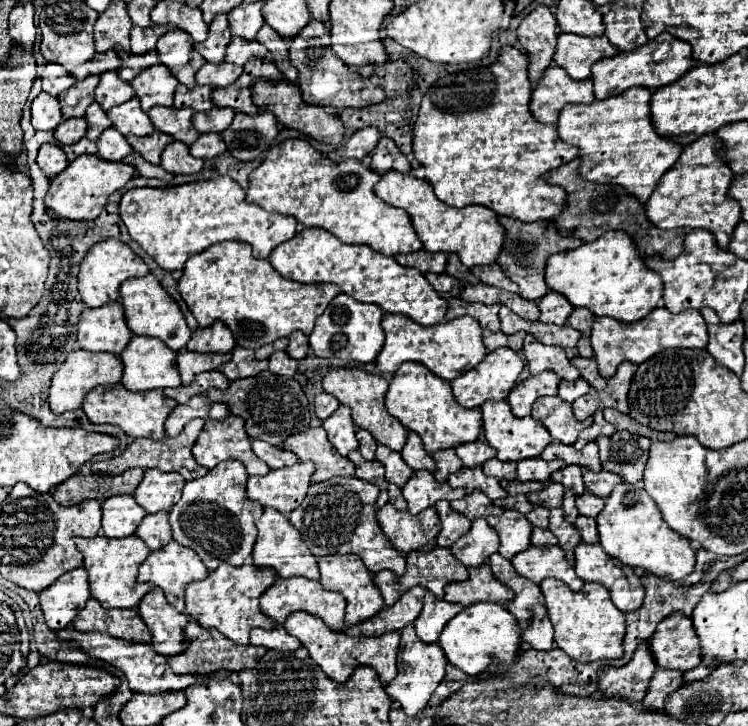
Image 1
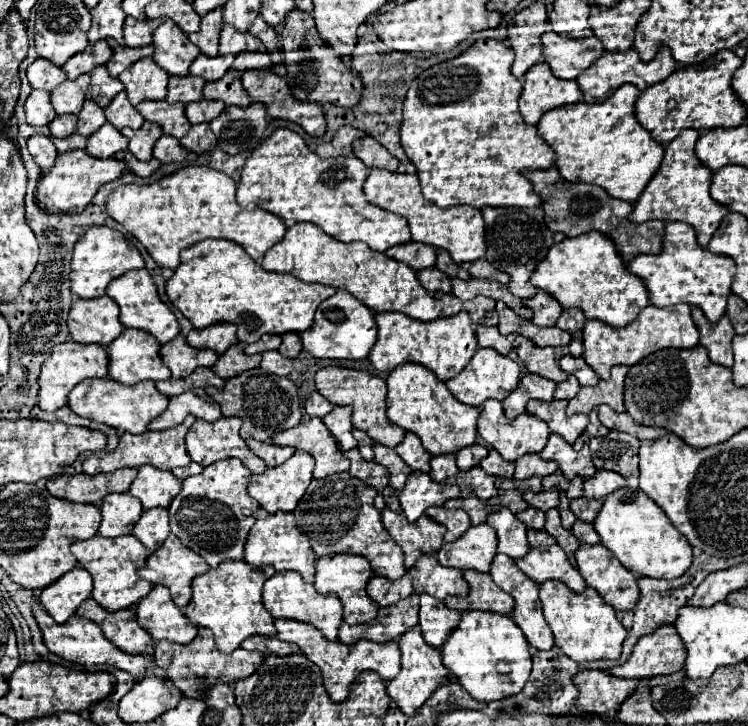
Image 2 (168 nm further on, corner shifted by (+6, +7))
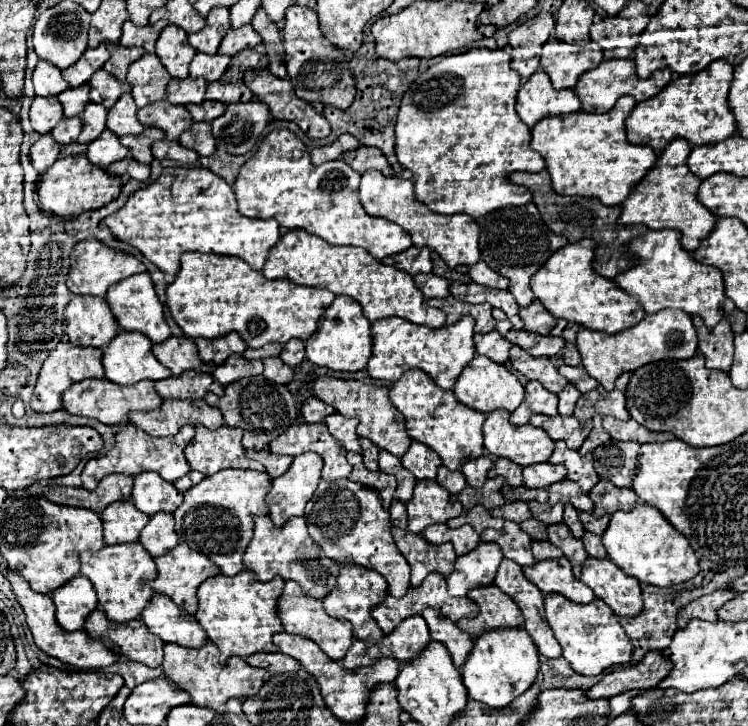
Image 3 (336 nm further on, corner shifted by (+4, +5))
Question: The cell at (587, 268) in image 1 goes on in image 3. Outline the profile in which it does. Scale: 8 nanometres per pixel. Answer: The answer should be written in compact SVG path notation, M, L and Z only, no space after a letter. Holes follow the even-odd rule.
M582 239L578 243L564 245L538 269L538 273L534 273L534 279L530 283L534 297L554 317L578 323L592 331L604 331L614 335L638 325L646 315L642 305L638 305L638 301L626 291L622 291L612 279L600 277L592 269L592 259L594 259L592 239Z

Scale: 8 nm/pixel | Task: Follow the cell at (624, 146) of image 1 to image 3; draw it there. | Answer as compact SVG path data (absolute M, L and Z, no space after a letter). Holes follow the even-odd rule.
M622 97L608 113L570 113L560 117L546 117L532 129L532 141L530 147L542 155L546 161L546 169L552 177L552 189L558 195L580 195L580 197L594 197L602 205L622 205L622 201L630 195L630 191L646 177L646 173L656 163L656 153L650 151L650 147L644 145L630 145L626 141L626 117L634 109L636 101L634 97Z

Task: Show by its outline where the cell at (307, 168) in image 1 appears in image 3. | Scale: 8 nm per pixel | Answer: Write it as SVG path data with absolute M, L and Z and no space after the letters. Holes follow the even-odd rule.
M274 129L264 137L258 151L242 165L242 169L236 177L236 183L234 183L234 193L236 193L236 201L238 201L238 211L244 217L276 219L286 229L304 229L304 231L324 239L330 245L362 247L374 259L384 259L384 257L396 255L400 251L406 251L412 245L410 235L396 223L390 223L380 217L370 217L360 205L358 183L360 183L360 175L352 167L346 167L346 163L342 159L328 161L328 163L322 163L316 167L310 163L310 153L306 151L302 141L292 131Z

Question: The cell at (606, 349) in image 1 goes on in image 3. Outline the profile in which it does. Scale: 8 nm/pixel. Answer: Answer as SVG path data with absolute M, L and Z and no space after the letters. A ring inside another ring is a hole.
M658 311L654 315L646 315L636 327L630 327L616 335L606 335L590 329L580 329L576 339L578 353L582 357L584 369L606 389L614 389L614 381L626 373L636 371L638 367L662 359L690 359L698 349L696 329L692 319L684 311Z

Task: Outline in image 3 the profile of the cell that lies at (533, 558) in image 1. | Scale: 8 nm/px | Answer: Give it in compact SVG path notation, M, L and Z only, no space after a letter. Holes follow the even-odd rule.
M566 557L552 561L538 561L532 567L524 567L528 581L540 587L542 593L560 593L574 603L590 603L594 591L572 575L572 565Z

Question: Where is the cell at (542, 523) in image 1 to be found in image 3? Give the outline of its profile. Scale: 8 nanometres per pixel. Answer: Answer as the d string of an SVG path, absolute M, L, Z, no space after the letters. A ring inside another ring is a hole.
M528 519L528 521L522 523L520 527L522 527L522 531L526 531L534 541L546 541L546 539L548 539L548 537L546 537L546 525L544 525L542 521L538 521L538 519Z

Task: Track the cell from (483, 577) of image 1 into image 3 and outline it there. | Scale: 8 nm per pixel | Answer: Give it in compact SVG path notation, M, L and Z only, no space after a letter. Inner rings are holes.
M496 585L476 587L468 593L468 597L480 607L478 617L458 621L458 627L462 627L462 631L466 631L470 637L476 639L476 635L482 635L482 631L492 629L522 627L524 619L516 603L508 595L504 595Z

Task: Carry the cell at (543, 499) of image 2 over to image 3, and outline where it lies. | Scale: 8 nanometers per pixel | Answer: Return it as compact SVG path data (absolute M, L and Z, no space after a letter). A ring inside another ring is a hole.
M530 503L530 511L532 511L532 517L534 519L540 519L542 523L546 525L554 525L554 523L562 523L562 511L564 511L564 505L562 503L556 503L554 507L550 505L540 505L540 503Z

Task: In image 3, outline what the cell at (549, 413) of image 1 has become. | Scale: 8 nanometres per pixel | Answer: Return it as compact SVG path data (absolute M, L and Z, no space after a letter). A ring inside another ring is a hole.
M532 415L530 423L534 427L544 429L552 441L564 441L570 449L580 449L592 429L592 421L586 421L584 427L580 427L576 417L562 417L562 415L556 415L556 417Z

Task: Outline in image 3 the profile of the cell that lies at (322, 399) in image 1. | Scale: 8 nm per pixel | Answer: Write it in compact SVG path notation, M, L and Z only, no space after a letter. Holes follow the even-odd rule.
M310 397L310 399L302 405L300 411L302 411L302 417L304 417L306 423L322 423L328 415L334 413L334 407L322 403L322 401L316 399L316 397Z

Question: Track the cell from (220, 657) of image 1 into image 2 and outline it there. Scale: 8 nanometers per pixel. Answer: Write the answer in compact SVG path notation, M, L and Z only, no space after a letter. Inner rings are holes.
M198 629L198 635L188 645L176 645L170 641L158 641L154 649L154 661L158 667L166 669L168 679L174 681L174 685L186 695L186 697L200 697L200 689L196 689L196 677L206 677L208 681L222 679L224 683L234 683L236 679L250 677L256 667L262 663L262 653L248 653L242 647L236 649L236 653L220 653L214 643L214 637L210 629Z

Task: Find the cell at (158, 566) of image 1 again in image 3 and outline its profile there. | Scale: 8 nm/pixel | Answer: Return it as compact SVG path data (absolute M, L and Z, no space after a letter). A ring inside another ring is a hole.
M186 543L176 545L172 551L156 557L154 561L156 561L156 567L158 567L158 577L152 581L152 589L156 593L162 593L162 595L170 597L178 607L182 607L184 611L194 615L198 611L196 591L198 591L200 583L206 581L208 577L214 577L214 575L220 573L216 563L212 563L206 555L202 555L198 551L192 551L190 547L186 547Z

